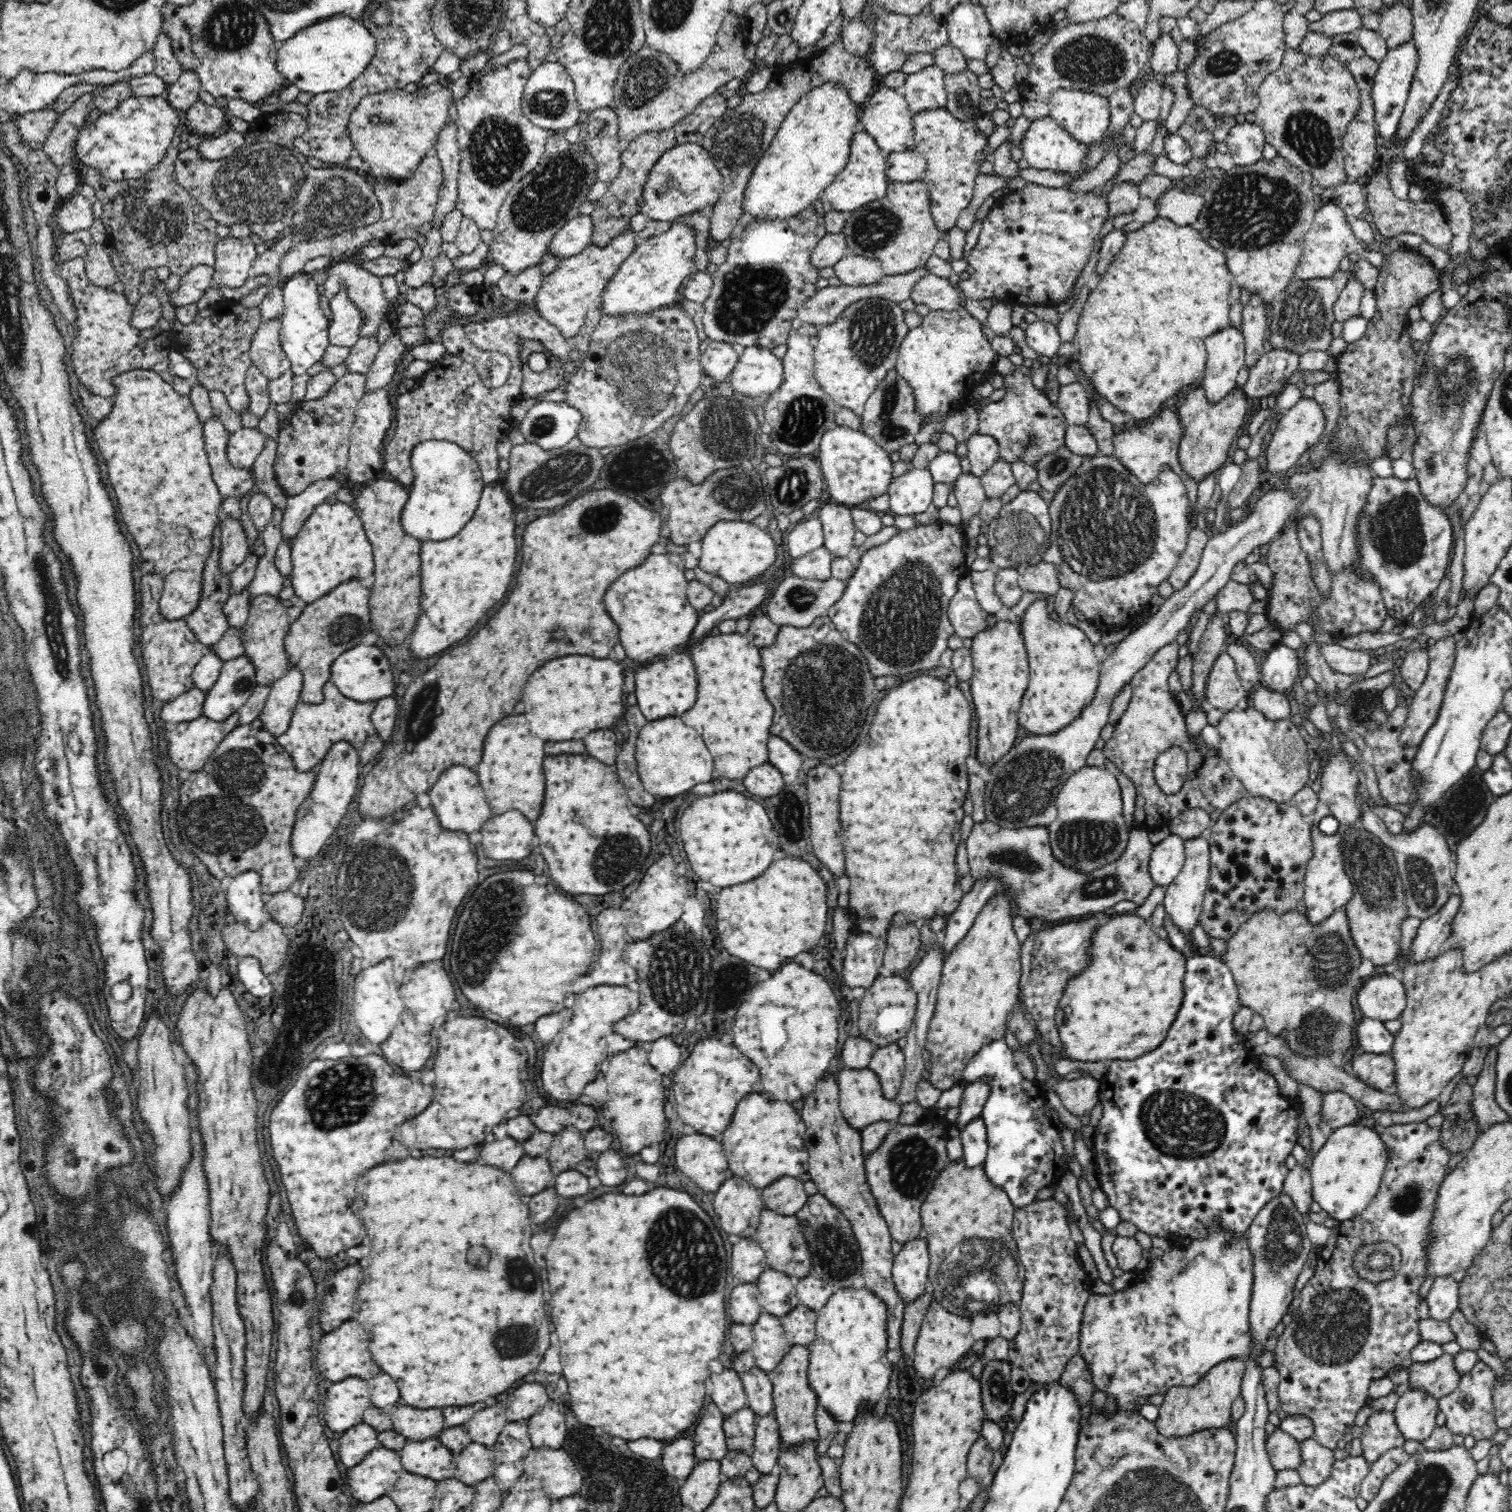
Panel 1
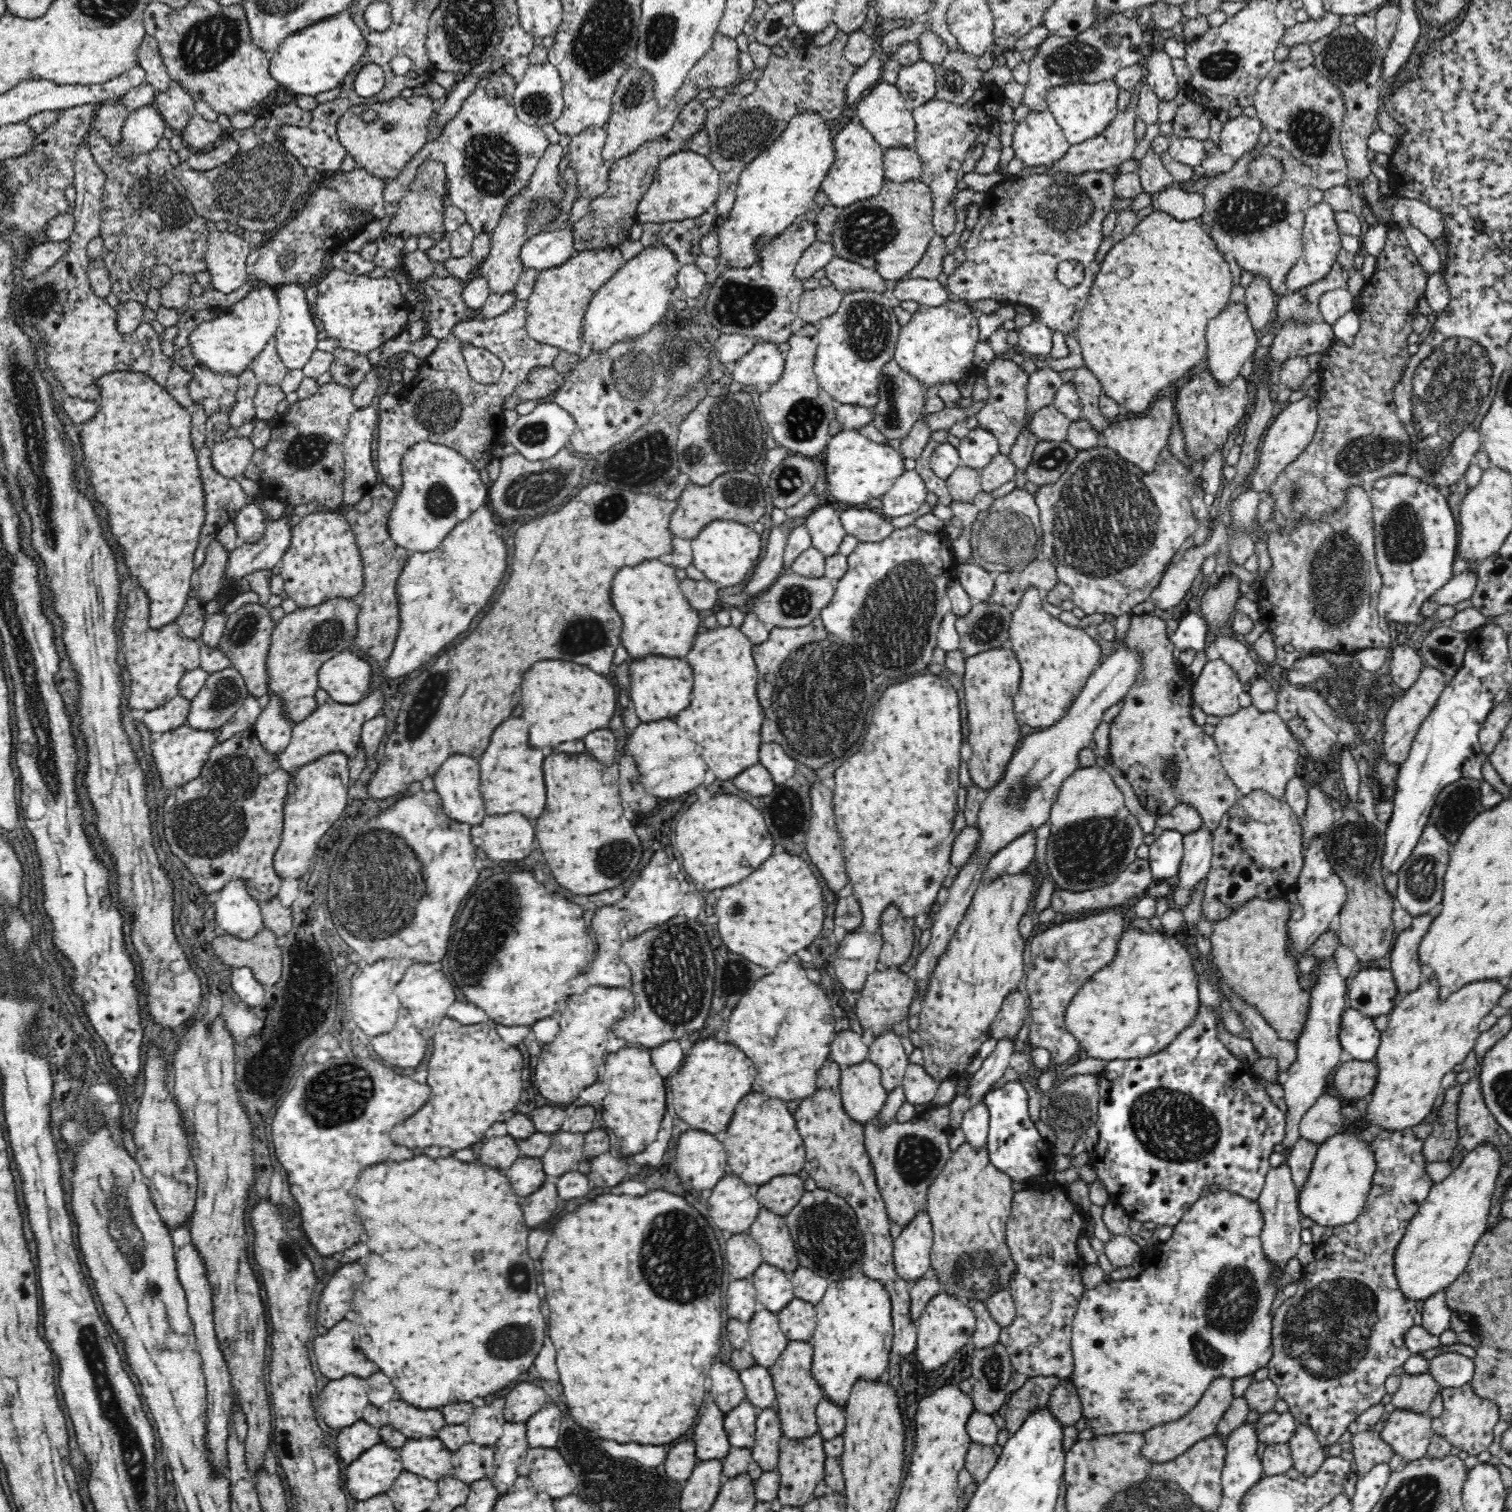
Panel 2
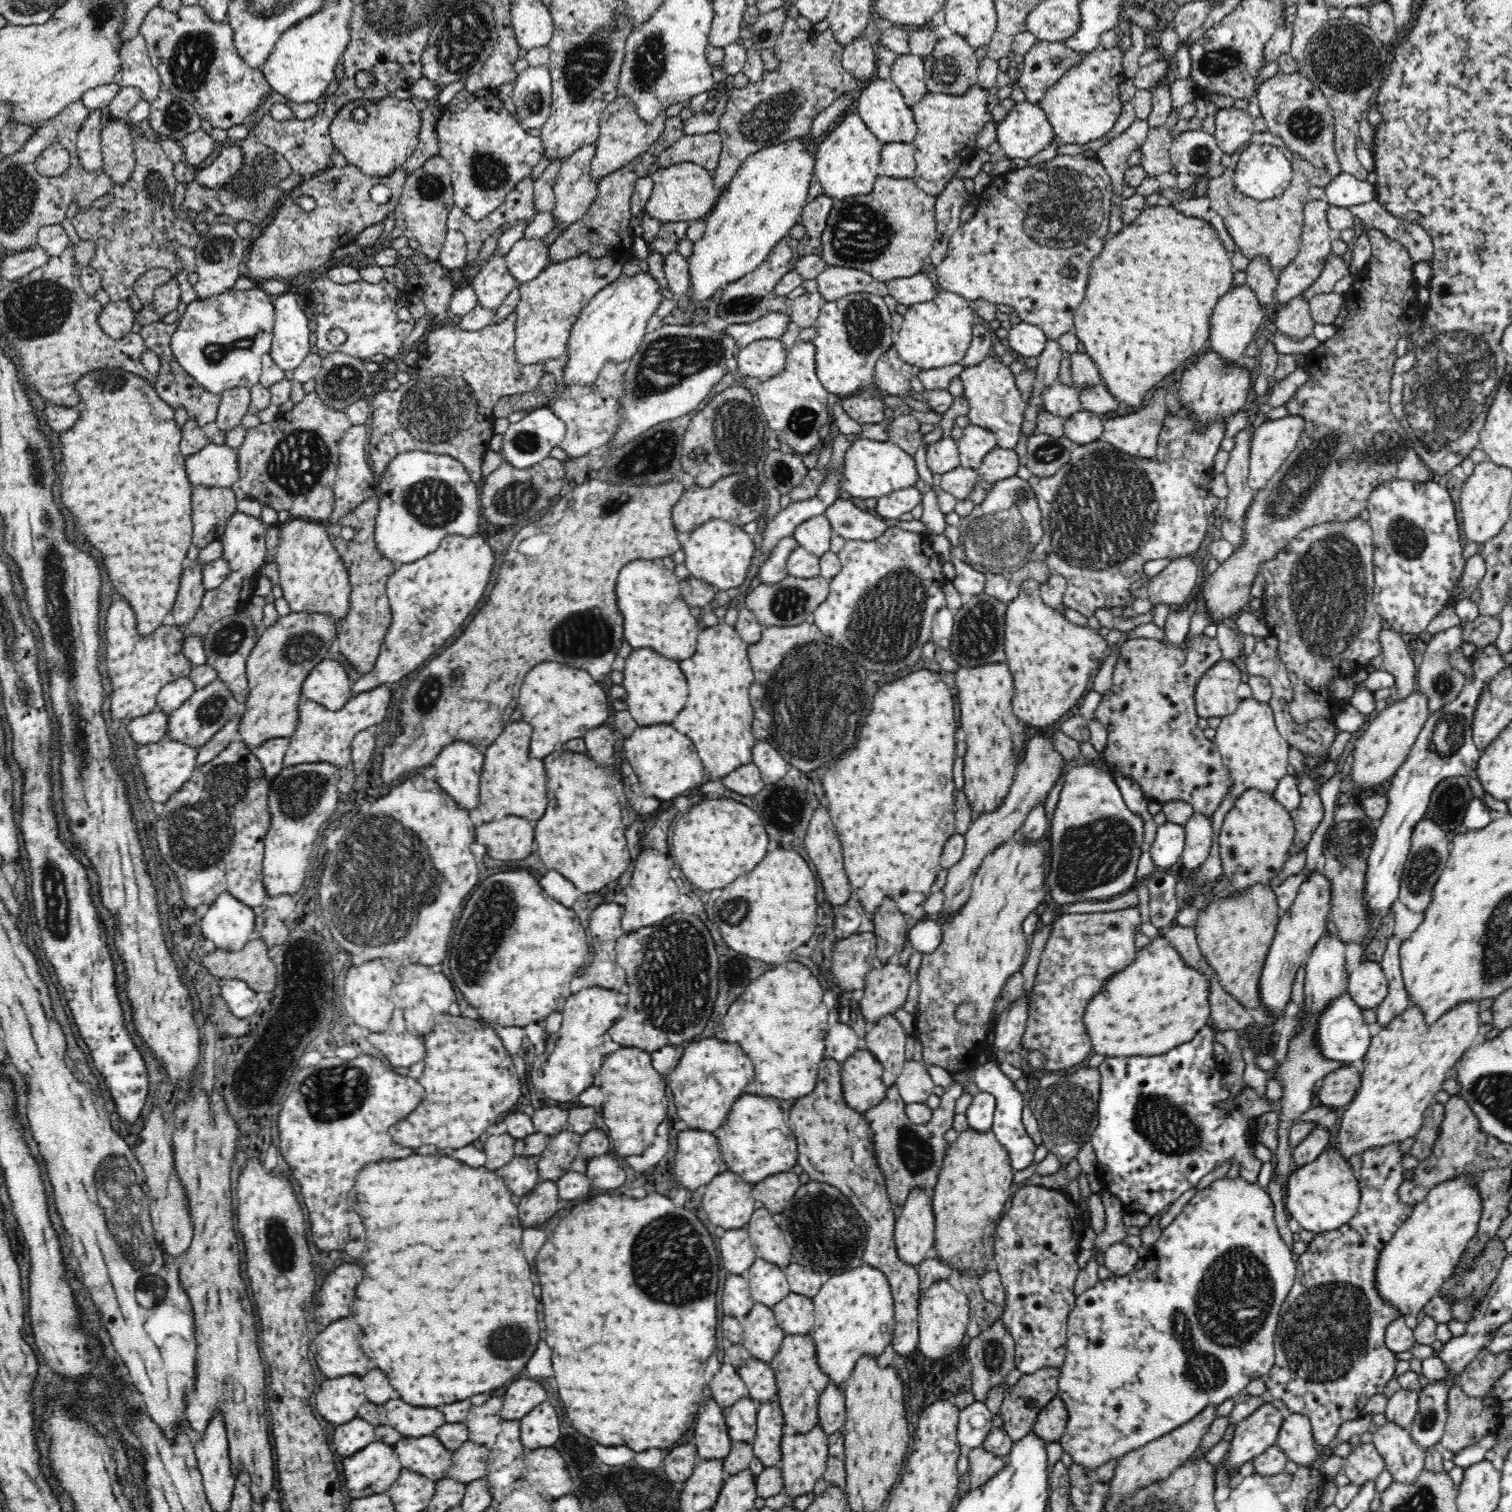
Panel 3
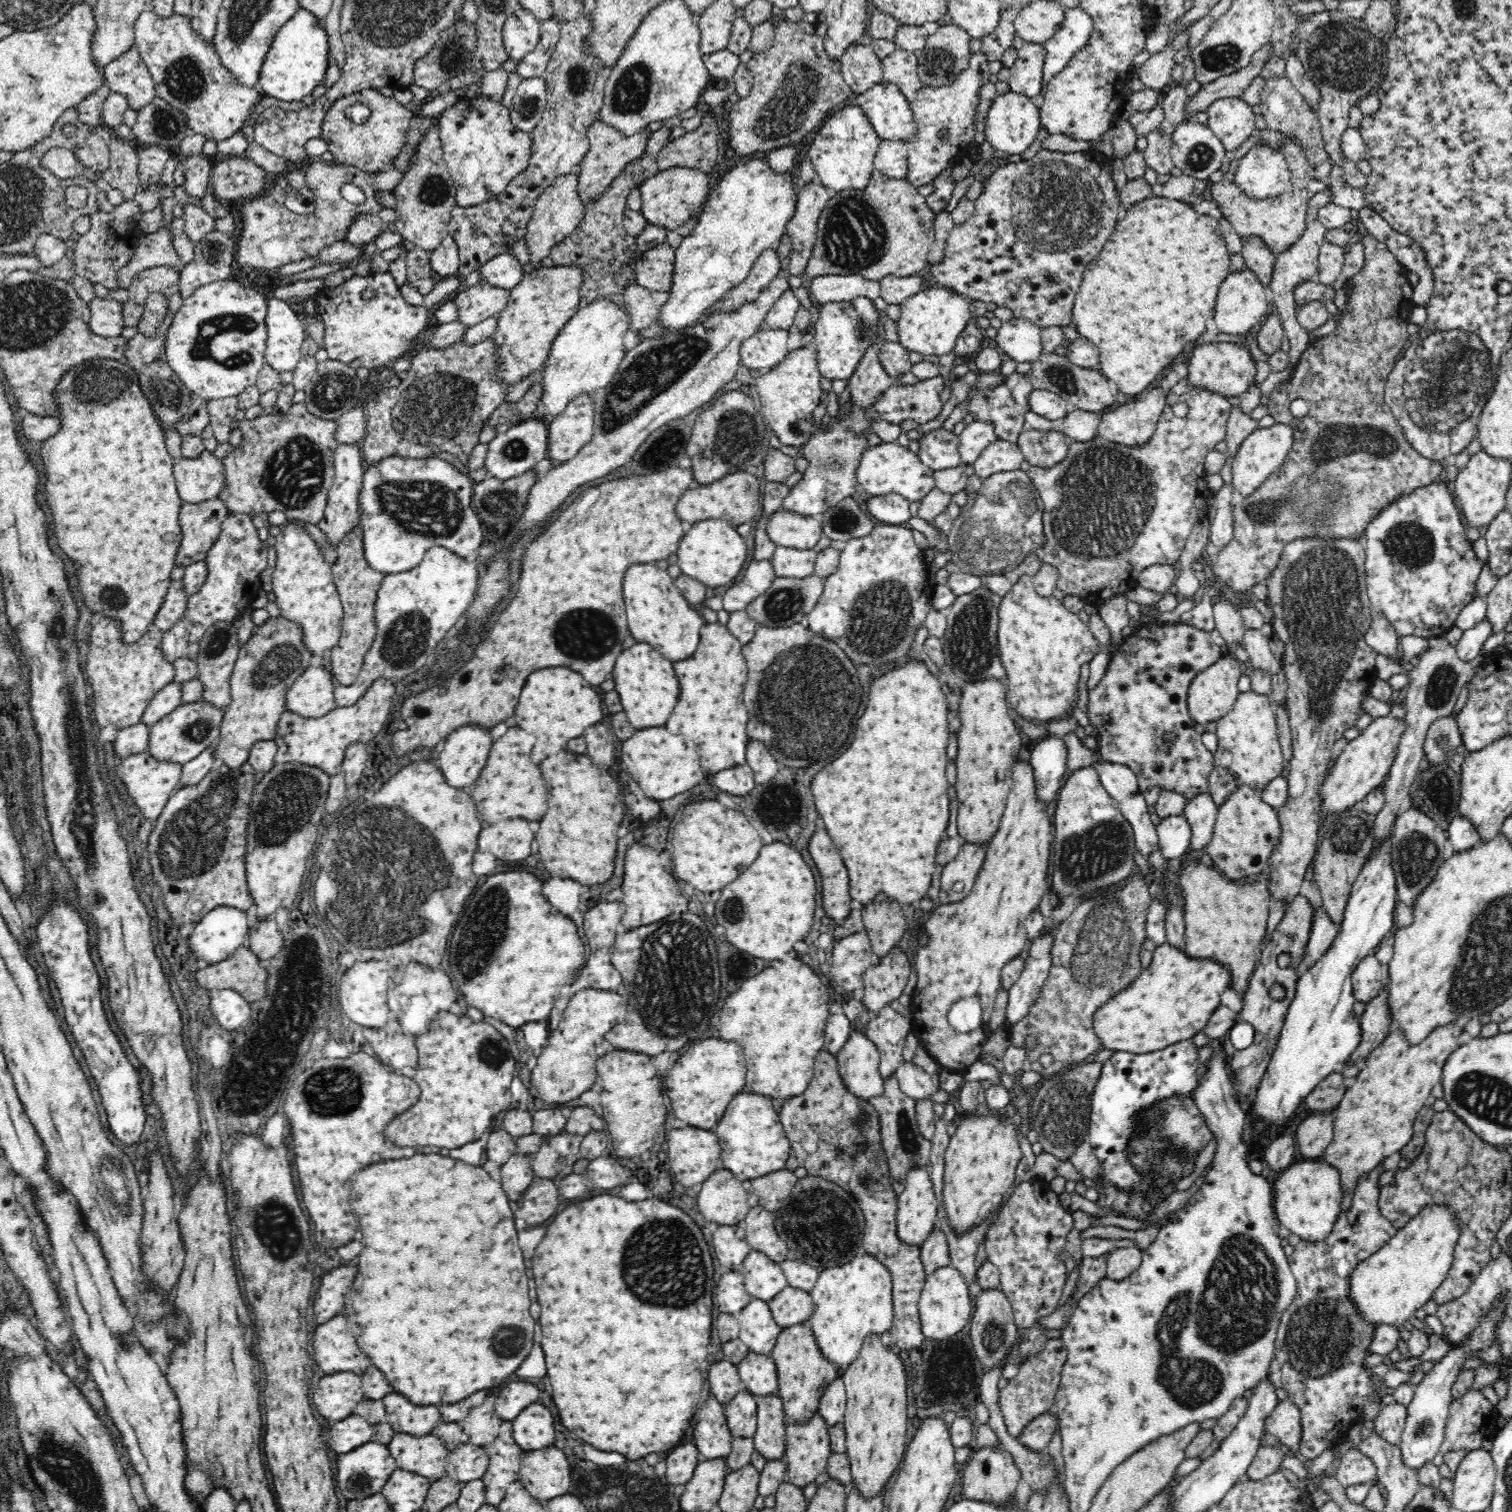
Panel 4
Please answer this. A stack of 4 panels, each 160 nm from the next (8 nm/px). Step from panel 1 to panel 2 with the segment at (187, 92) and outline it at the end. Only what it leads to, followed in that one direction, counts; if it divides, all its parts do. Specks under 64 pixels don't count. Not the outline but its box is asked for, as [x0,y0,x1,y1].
[153,81,195,134]

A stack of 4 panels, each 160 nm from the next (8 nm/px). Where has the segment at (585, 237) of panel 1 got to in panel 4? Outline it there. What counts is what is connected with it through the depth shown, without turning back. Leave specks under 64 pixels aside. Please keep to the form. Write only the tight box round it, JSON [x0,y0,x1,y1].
[478,253,524,291]

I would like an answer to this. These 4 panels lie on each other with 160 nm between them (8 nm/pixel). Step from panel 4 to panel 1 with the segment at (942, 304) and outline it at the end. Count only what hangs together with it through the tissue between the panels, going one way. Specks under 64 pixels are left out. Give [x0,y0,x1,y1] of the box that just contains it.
[895,306,996,420]

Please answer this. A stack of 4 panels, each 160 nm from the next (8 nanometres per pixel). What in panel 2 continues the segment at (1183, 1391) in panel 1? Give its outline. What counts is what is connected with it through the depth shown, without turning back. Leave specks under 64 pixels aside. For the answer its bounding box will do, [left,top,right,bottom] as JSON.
[1140,1378,1233,1465]

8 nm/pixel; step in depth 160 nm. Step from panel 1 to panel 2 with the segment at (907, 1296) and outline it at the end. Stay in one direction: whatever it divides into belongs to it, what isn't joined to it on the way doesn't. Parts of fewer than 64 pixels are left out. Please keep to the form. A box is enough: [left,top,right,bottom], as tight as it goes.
[893,1207,933,1284]

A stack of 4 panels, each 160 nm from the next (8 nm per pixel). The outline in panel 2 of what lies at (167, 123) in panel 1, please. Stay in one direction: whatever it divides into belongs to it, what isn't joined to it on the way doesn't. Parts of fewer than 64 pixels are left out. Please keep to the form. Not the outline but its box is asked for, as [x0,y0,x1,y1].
[113,104,166,156]

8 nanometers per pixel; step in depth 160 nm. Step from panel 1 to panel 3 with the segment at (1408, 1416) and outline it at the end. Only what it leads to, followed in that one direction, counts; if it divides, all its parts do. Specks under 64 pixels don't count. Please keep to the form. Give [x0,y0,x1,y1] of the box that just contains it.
[1367,1422,1425,1484]

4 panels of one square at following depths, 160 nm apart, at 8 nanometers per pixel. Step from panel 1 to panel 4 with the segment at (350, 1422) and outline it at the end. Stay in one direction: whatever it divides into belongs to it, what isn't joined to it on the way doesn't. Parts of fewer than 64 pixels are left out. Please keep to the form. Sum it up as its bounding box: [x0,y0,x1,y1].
[313,1372,362,1420]

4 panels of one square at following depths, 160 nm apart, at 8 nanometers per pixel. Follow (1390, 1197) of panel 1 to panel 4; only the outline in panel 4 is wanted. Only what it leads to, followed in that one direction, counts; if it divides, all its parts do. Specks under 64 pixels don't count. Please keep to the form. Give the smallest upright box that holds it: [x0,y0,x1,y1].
[1269,1166,1397,1462]

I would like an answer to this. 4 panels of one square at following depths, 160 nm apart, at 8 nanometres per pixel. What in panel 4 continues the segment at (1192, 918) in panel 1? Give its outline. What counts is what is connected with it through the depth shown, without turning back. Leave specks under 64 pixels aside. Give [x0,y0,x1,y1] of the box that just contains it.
[1183,792,1218,850]

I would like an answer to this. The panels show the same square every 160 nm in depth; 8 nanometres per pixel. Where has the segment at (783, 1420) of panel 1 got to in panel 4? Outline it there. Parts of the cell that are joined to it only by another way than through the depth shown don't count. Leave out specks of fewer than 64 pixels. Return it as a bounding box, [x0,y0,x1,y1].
[770,1322,840,1423]

